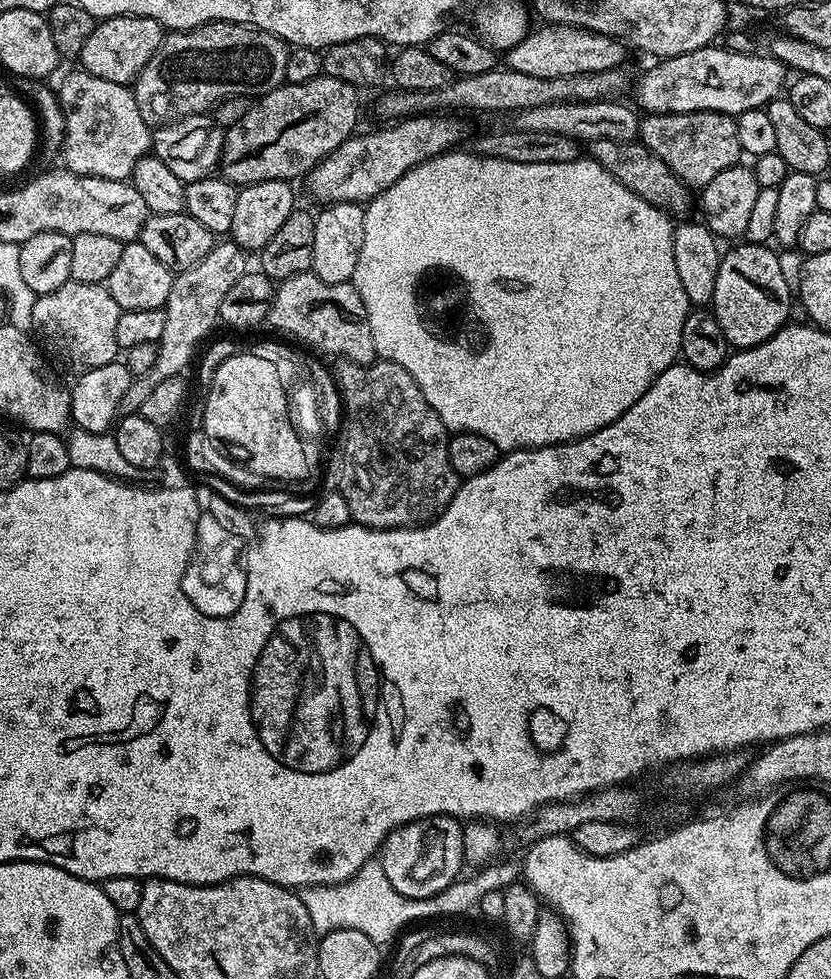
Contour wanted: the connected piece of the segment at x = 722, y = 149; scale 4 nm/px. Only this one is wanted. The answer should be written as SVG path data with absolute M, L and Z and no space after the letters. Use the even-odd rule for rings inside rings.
M653 112L641 119L638 140L651 152L658 154L658 158L670 166L672 173L692 190L703 189L710 178L732 168L742 156L736 121L720 112Z

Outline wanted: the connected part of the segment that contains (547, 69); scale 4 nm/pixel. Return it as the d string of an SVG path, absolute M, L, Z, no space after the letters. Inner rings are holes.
M544 24L539 27L533 27L528 35L522 38L522 42L518 42L513 48L507 49L507 67L518 70L518 74L530 74L533 78L566 78L578 74L614 70L625 63L623 61L624 52L626 53L625 45L606 34L598 34L585 28L575 28L565 24Z

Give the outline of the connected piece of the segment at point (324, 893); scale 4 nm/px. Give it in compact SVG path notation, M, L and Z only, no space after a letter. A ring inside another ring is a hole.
M373 858L367 860L362 870L358 870L358 874L346 882L316 884L313 888L303 889L299 898L306 906L306 914L310 914L312 929L318 934L334 930L358 930L375 944L387 946L407 924L412 924L415 920L436 920L439 916L460 916L463 912L472 912L487 893L503 890L517 883L522 876L521 861L503 860L480 868L469 880L458 878L453 884L446 886L446 890L430 898L406 898L398 894L394 886L390 886L386 870L382 870L379 859Z

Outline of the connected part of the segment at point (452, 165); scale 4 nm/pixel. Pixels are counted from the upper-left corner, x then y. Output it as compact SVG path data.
M464 150L444 152L441 156L435 156L414 166L409 172L402 174L402 178L398 178L398 182L394 182L394 186L390 186L382 194L367 201L364 217L368 227L368 236L362 238L362 254L358 254L356 274L350 282L362 298L362 306L366 306L366 318L370 322L370 334L374 334L377 357L402 366L402 370L406 370L406 374L410 374L410 378L414 378L414 382L418 382L418 390L422 390L426 402L430 402L430 406L434 406L434 410L438 414L438 418L442 418L445 428L453 433L482 434L486 438L490 438L490 442L494 442L494 446L498 446L501 453L514 452L518 448L545 448L551 444L566 444L569 440L578 440L581 436L597 432L607 424L613 424L619 416L630 410L630 406L634 406L634 402L638 402L638 398L642 398L642 394L646 394L649 386L670 365L677 363L680 356L682 322L686 322L690 303L685 291L682 290L682 283L678 280L677 267L674 264L674 224L668 221L669 213L663 208L655 208L650 202L638 198L638 194L630 194L630 190L626 190L626 186L622 186L622 182L610 178L610 174L606 174L606 170L602 170L602 166L598 166L598 162L594 162L591 158L581 158L570 162L506 162L502 158L477 156L471 150L460 151Z

